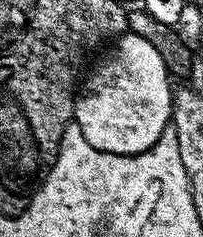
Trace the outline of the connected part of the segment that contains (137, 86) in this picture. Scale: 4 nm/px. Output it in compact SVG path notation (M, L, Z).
M126 33L109 49L101 64L84 76L73 100L72 122L83 133L87 145L95 149L109 155L138 155L151 149L170 126L174 93L174 88L169 87L171 76L163 57L159 57L159 49L143 41L143 37Z

